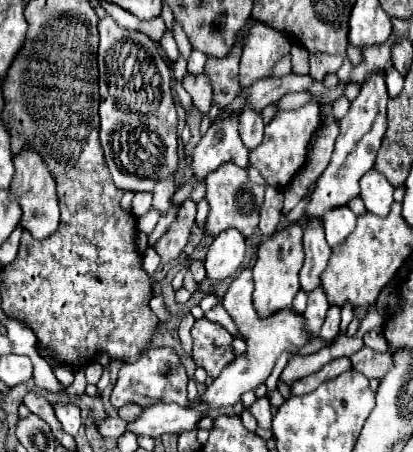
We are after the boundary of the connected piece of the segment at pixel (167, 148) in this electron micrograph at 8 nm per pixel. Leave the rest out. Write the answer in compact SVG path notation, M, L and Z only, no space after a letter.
M111 16L99 20L99 38L101 146L113 182L137 192L137 176L175 176L179 168L177 108L169 90L169 68L149 36L117 26Z

